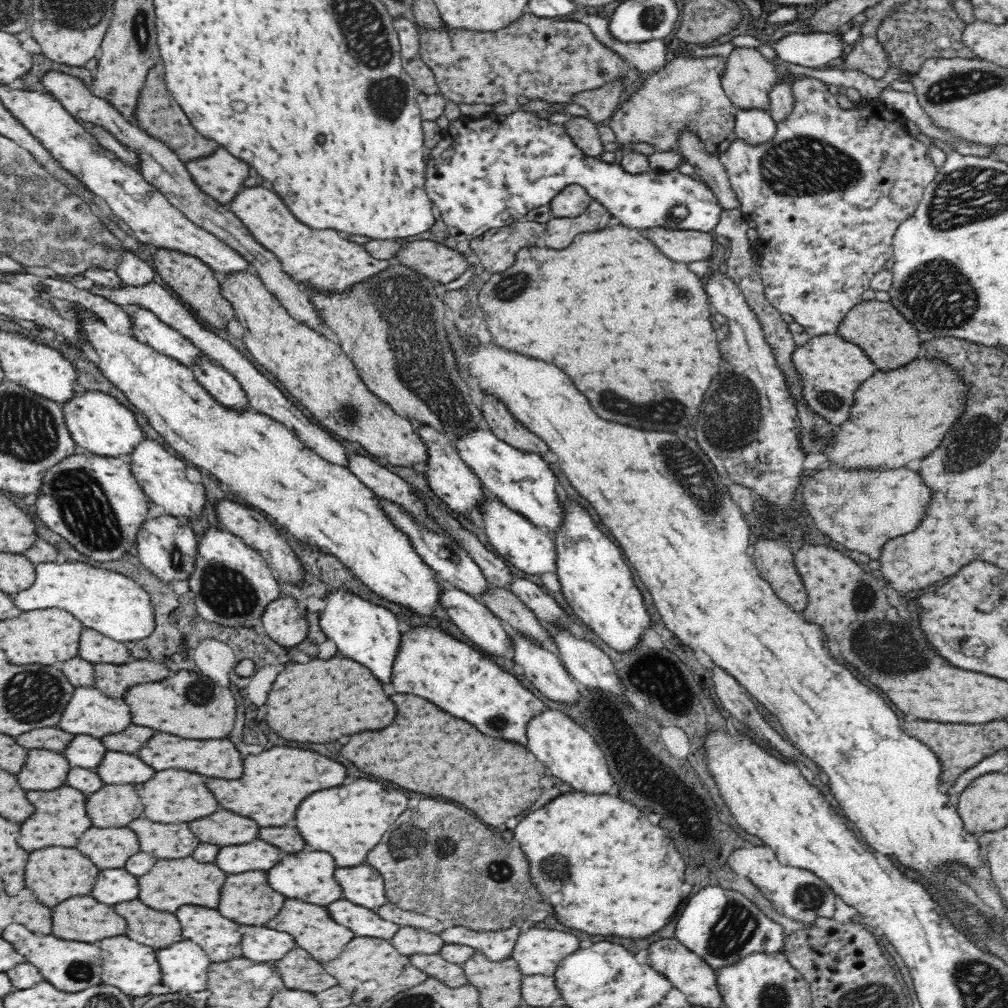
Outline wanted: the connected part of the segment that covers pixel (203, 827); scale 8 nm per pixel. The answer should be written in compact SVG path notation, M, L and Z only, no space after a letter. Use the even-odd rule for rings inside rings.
M228 810L212 814L208 820L196 820L188 824L192 832L208 844L218 844L218 846L228 846L228 844L246 844L258 838L260 826L244 816L232 814ZM208 836L208 840L206 840Z

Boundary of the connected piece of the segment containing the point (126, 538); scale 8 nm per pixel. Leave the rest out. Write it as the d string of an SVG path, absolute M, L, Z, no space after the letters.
M79 449L76 454L60 460L44 473L42 488L37 494L38 500L35 505L40 520L50 530L64 536L78 552L92 560L98 560L99 563L118 558L122 558L124 562L128 557L129 548L136 545L135 540L140 525L148 518L150 501L132 474L131 465L119 457L100 456Z

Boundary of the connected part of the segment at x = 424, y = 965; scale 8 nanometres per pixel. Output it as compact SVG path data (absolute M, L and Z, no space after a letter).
M432 954L432 956L412 956L410 960L412 960L412 965L416 966L416 968L420 968L426 974L430 974L430 977L446 982L452 988L468 984L462 966L447 961L439 954Z

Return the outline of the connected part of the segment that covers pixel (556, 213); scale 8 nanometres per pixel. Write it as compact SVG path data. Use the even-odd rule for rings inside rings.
M571 184L564 187L550 201L551 214L556 218L580 216L592 202L593 198L584 187Z

